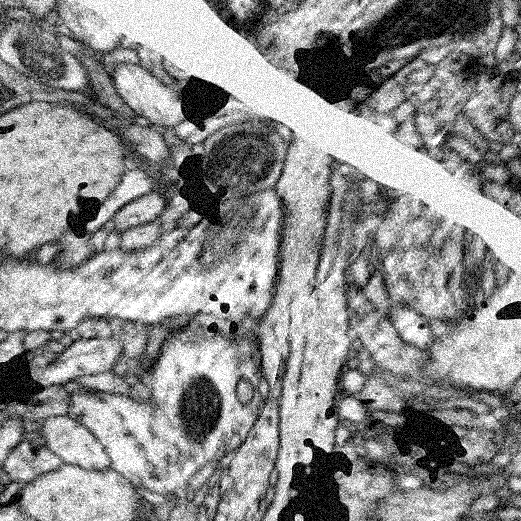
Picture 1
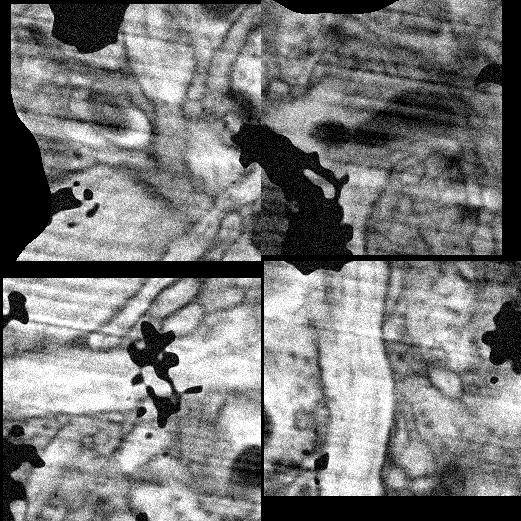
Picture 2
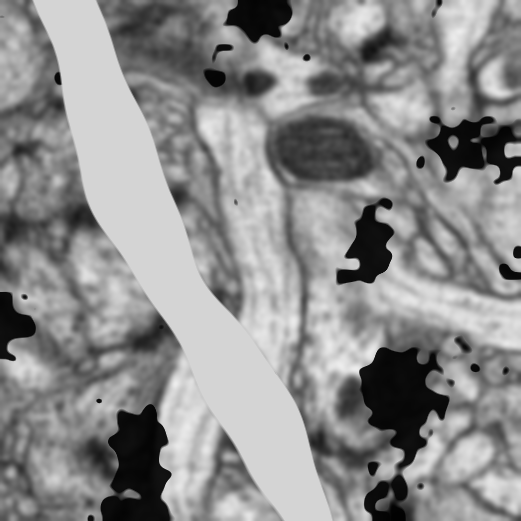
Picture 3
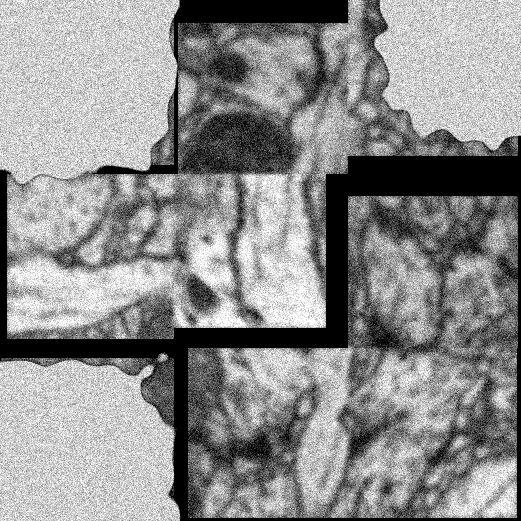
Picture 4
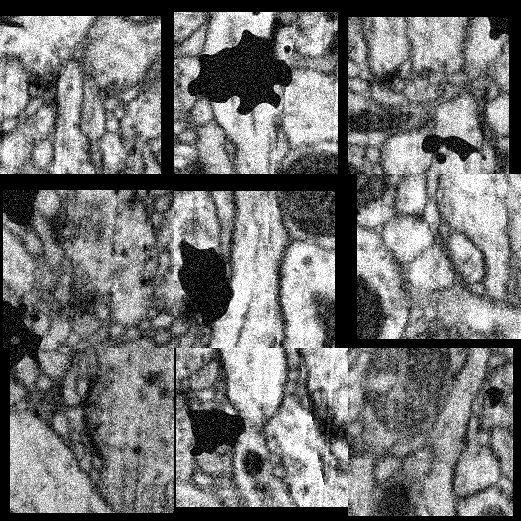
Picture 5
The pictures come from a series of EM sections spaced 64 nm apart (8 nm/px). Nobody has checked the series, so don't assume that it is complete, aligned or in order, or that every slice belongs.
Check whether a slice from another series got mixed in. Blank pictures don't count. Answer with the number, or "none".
none

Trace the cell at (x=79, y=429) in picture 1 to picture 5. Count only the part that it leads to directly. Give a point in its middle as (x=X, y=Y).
(x=477, y=469)

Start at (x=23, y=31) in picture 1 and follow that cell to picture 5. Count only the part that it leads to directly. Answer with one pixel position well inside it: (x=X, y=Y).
(x=504, y=114)

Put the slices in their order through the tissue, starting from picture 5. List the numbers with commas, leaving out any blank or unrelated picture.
5, 4, 3, 2, 1

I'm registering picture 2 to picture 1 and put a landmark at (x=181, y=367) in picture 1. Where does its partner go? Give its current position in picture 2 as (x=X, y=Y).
(x=231, y=441)

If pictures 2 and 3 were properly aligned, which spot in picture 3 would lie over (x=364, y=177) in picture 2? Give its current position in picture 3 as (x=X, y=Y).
(x=220, y=124)

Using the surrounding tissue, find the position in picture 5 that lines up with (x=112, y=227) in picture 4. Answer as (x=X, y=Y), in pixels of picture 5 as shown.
(x=500, y=260)

